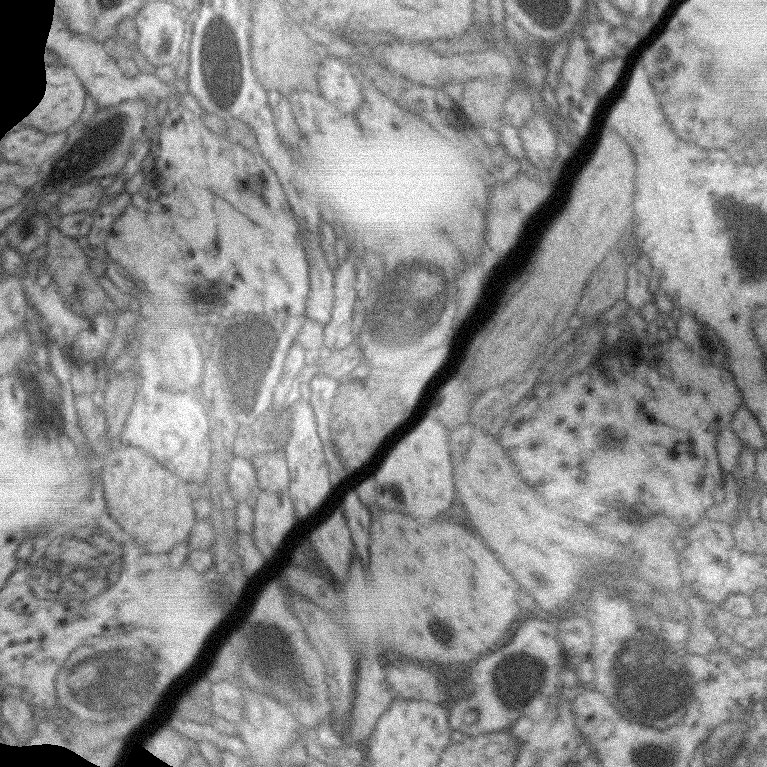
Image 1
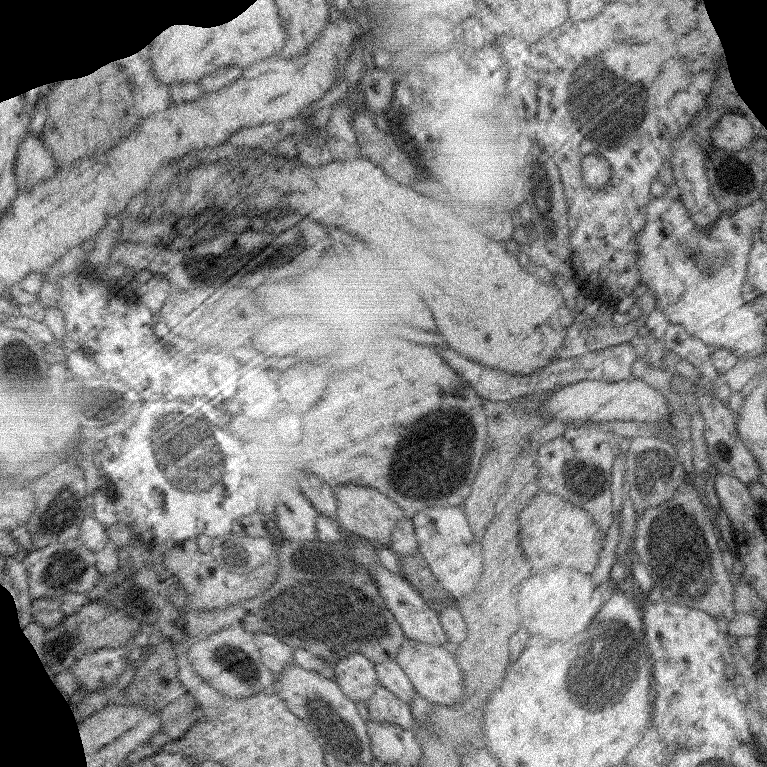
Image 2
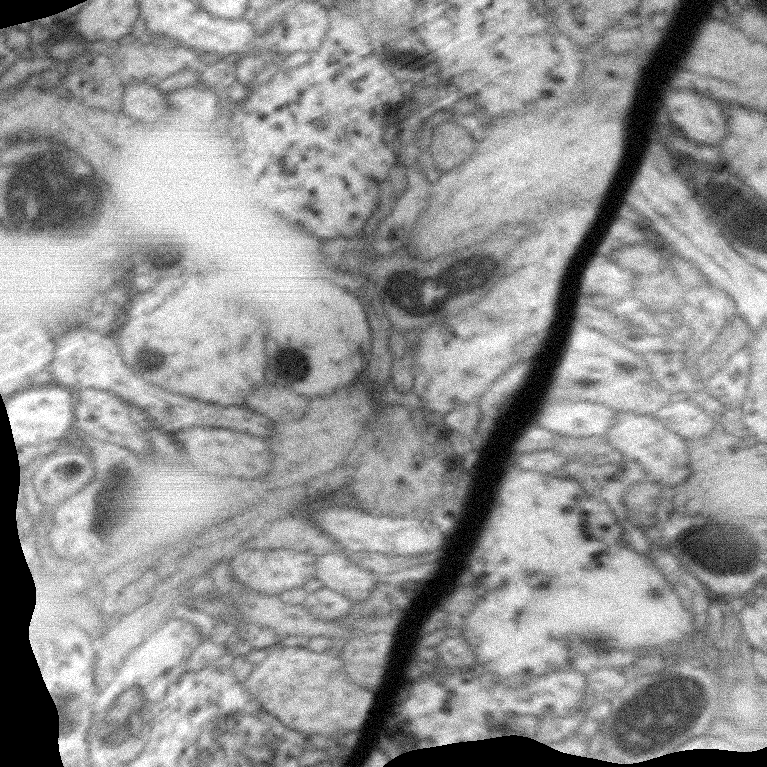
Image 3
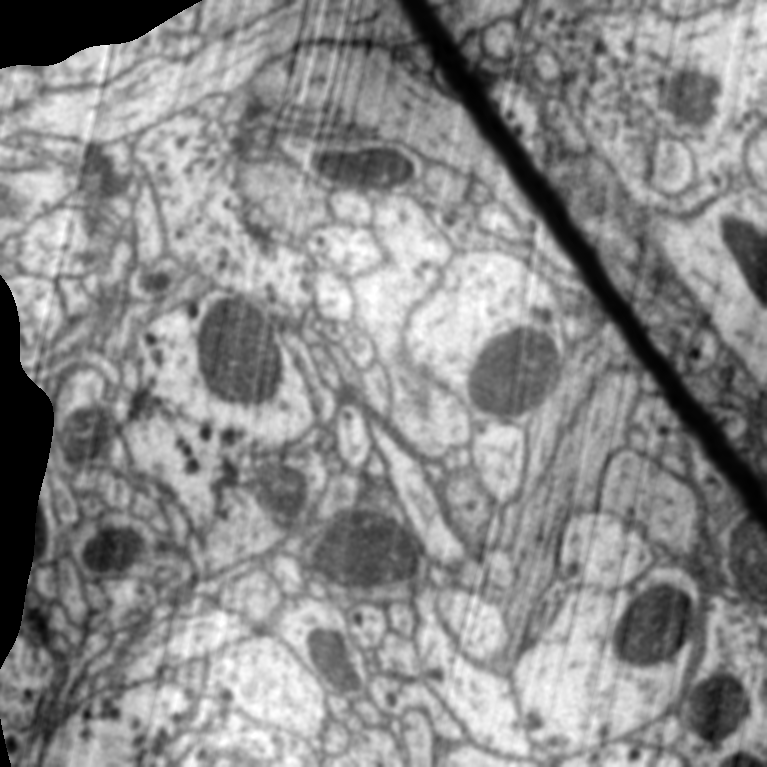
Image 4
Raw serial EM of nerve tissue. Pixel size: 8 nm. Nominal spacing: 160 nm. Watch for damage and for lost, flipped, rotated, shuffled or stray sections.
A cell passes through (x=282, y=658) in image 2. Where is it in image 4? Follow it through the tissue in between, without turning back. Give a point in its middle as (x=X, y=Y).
(x=287, y=569)

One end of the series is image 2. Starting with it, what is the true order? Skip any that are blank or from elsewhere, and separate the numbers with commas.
2, 4, 1, 3

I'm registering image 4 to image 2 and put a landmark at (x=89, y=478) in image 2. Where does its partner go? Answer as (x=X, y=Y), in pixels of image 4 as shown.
(x=121, y=377)

